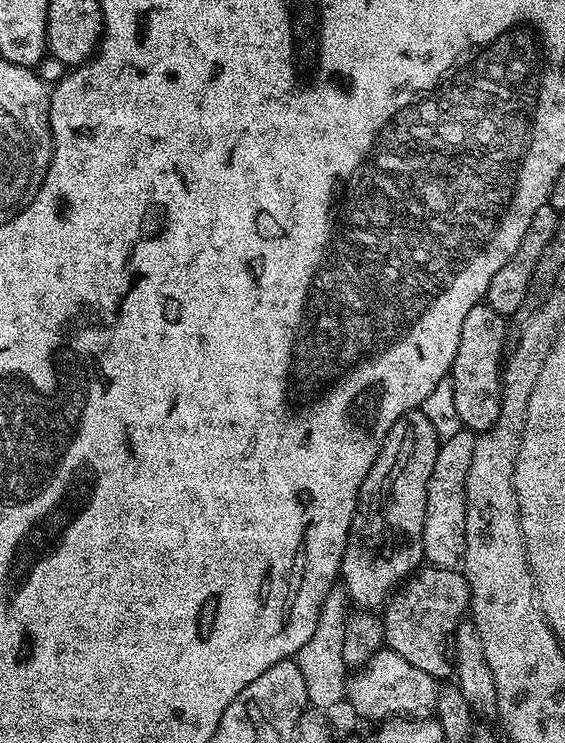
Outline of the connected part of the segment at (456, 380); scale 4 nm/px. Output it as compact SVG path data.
M486 302L476 304L470 314L462 321L462 334L458 337L458 354L454 354L450 379L454 390L454 410L458 410L461 425L467 431L477 434L490 430L498 418L500 409L500 377L505 356L505 345L508 343L509 321L498 310Z

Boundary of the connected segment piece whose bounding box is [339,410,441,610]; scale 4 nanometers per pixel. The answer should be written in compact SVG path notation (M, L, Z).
M423 410L405 412L386 434L374 466L360 487L339 579L349 601L360 610L380 610L413 572L425 563L422 526L426 486L441 439Z

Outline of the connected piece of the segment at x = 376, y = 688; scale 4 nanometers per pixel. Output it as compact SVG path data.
M383 647L366 662L355 674L349 675L346 685L346 704L360 716L368 720L383 722L393 716L431 717L436 710L441 685L437 677L426 674L426 670L418 670L418 666L410 666L402 654L393 648Z

